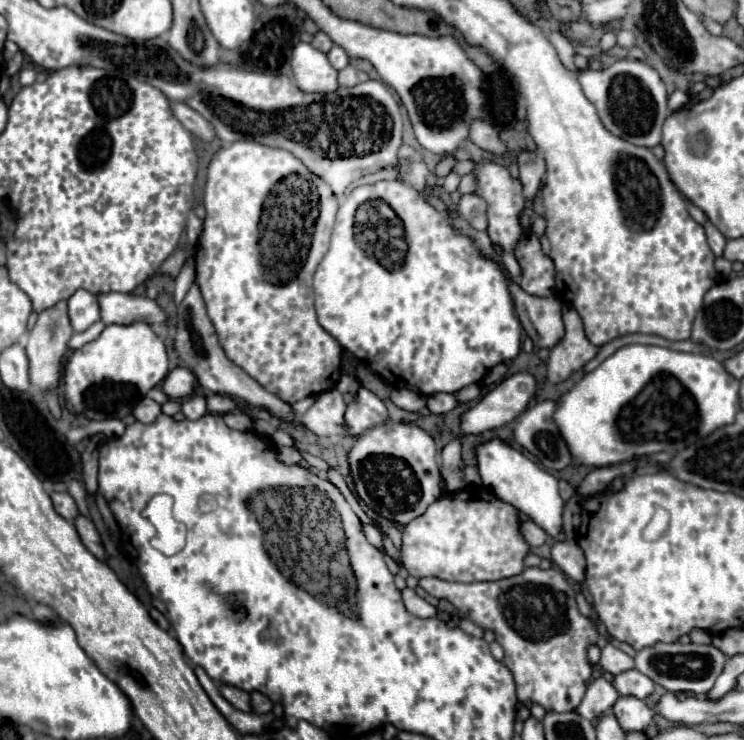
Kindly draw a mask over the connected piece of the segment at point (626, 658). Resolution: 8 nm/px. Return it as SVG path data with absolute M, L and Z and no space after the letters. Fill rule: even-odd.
M606 645L602 649L602 657L600 657L600 667L612 675L618 675L622 671L628 671L634 667L634 659L630 655L626 655L624 651L616 649L614 645Z

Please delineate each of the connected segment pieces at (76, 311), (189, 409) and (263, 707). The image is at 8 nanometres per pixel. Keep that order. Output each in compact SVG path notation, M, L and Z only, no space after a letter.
M78 289L68 299L68 315L74 331L86 331L92 323L100 319L100 305L96 295L88 293L86 289Z
M194 393L194 395L186 397L184 403L182 403L182 411L184 411L184 415L188 419L200 419L202 415L208 413L208 409L206 409L206 397L202 393Z
M250 693L250 701L252 701L252 713L256 715L266 715L272 711L272 701L262 693Z

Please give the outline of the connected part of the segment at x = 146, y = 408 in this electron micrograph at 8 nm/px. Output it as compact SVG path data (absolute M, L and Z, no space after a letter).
M144 399L140 401L140 405L136 405L136 409L132 409L132 415L142 423L152 423L160 413L160 405L152 399Z

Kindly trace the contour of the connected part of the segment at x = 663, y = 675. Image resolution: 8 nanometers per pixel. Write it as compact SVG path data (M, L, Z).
M678 641L640 649L636 651L636 659L638 659L638 671L650 677L654 683L674 693L686 691L694 695L706 695L712 689L716 677L722 673L724 663L726 663L726 655L718 651L714 645L696 645L696 643L684 645Z

